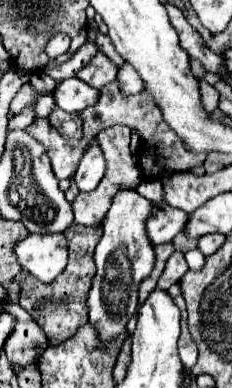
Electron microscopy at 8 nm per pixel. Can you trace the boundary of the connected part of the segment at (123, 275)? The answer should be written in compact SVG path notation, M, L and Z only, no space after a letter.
M120 190L102 222L104 236L96 246L96 276L92 280L92 290L88 296L90 322L96 326L102 340L116 338L124 332L128 320L136 312L138 304L138 284L154 268L154 248L146 236L144 222L152 212L152 202L142 198L136 190Z

